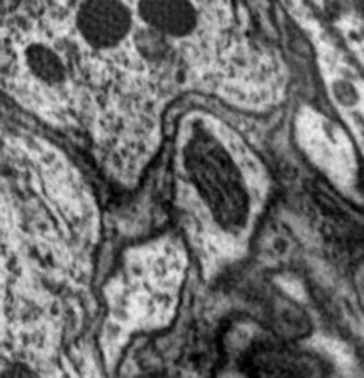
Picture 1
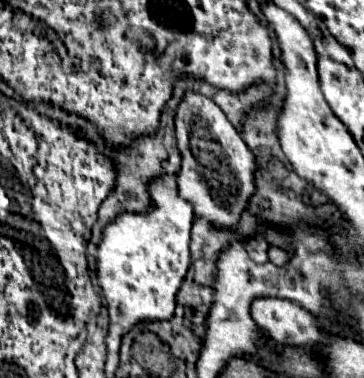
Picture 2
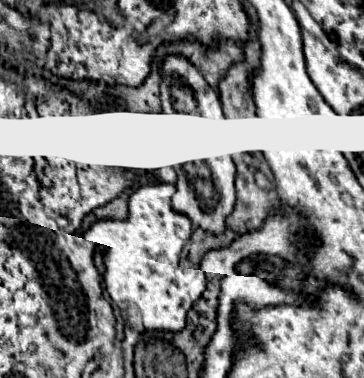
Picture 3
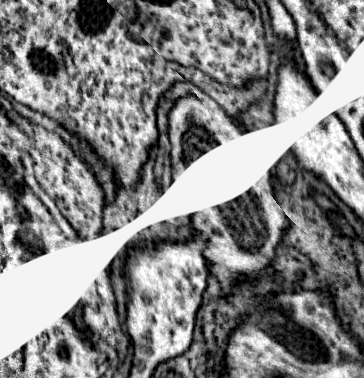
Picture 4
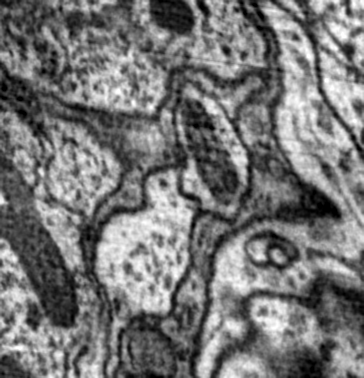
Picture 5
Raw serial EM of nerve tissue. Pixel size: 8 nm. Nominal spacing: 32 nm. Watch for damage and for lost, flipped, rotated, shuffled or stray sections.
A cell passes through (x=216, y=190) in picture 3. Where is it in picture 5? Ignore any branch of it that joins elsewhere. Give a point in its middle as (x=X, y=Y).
(x=217, y=166)

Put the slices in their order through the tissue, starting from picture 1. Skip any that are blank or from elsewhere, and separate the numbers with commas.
1, 4, 2, 5, 3

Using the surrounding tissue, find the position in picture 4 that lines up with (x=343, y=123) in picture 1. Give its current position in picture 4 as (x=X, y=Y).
(x=340, y=118)

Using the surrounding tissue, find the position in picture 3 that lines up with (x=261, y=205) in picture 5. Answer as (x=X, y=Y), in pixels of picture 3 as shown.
(x=249, y=225)

